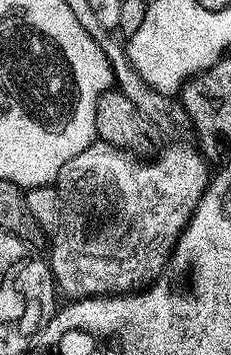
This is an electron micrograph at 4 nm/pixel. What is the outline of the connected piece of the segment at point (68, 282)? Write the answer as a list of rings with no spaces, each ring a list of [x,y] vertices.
[[[96,142],[77,154],[77,158],[65,162],[57,181],[59,226],[50,237],[49,255],[55,287],[62,295],[64,292],[72,301],[115,296],[133,293],[160,279],[159,275],[171,252],[173,256],[176,251],[183,229],[190,222],[199,200],[209,191],[207,164],[203,161],[202,151],[194,152],[183,144],[175,144],[161,152],[154,158],[144,158],[112,144]]]

